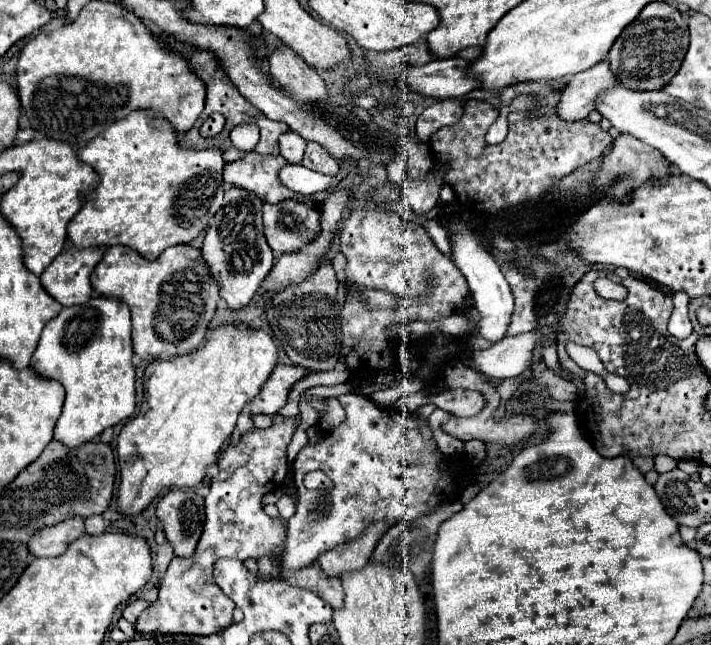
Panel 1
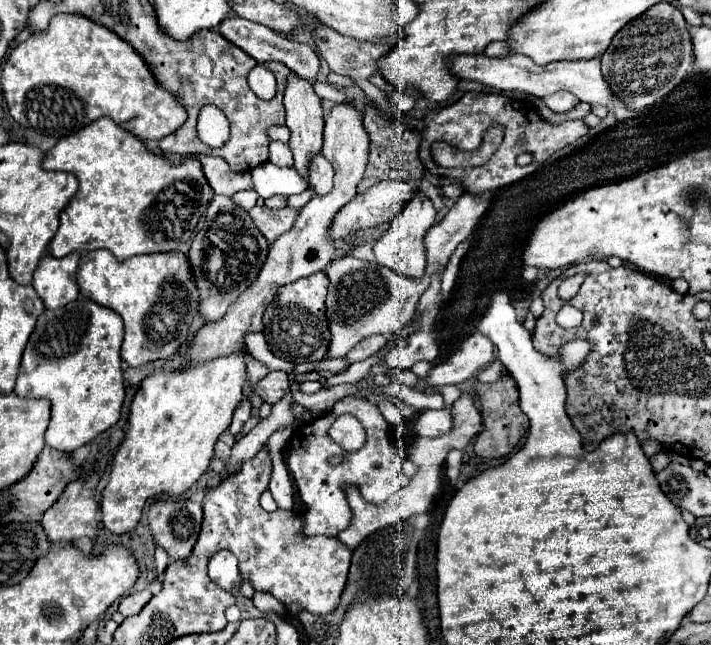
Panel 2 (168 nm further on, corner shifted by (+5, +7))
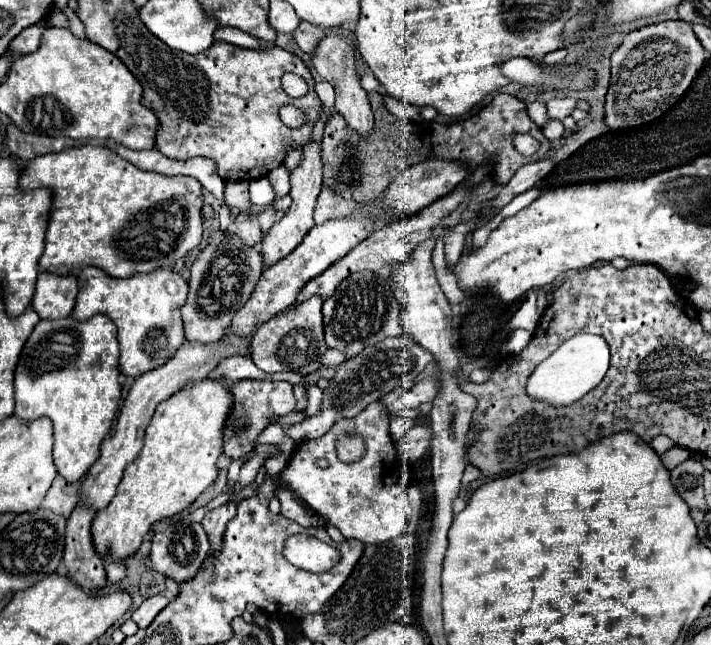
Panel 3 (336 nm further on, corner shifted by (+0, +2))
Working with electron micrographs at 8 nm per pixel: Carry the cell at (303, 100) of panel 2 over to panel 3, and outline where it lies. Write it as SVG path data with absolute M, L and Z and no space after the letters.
M309 141L307 145L303 145L303 161L301 165L291 173L291 207L287 211L287 215L277 221L271 231L265 233L263 241L261 241L261 257L263 257L263 265L265 267L271 267L275 265L279 259L287 257L295 247L297 243L307 235L307 231L315 225L313 223L313 209L315 209L315 201L317 201L317 195L321 193L321 179L323 179L323 171L321 171L321 145L315 143L315 141Z

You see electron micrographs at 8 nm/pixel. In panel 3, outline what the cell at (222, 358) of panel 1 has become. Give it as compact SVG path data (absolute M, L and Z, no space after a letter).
M223 379L197 381L191 387L181 389L167 401L159 403L159 407L155 409L155 415L151 417L151 423L145 431L145 443L143 443L139 457L129 467L125 467L123 479L117 487L117 495L113 497L113 501L103 511L99 511L93 519L91 537L93 537L95 551L99 553L101 559L105 559L107 549L109 549L111 559L115 559L115 561L125 561L127 557L131 557L139 549L143 537L149 533L149 529L155 521L173 517L179 511L187 509L215 481L215 477L217 477L215 461L223 453L221 433L223 433L223 425L225 425L231 405L233 405L233 399L231 399L231 393L227 391Z

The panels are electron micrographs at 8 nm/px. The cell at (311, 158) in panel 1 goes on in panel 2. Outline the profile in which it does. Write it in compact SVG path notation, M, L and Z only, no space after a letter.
M316 154L308 164L308 178L310 178L310 184L314 186L316 194L330 192L332 176L334 176L334 170L332 170L330 162L322 154Z

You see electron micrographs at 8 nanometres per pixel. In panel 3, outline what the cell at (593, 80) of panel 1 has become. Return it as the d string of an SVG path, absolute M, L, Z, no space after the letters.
M555 97L551 101L547 101L547 115L551 119L559 119L563 121L565 117L569 117L573 113L573 109L577 107L577 101L575 99L569 99L569 97Z

